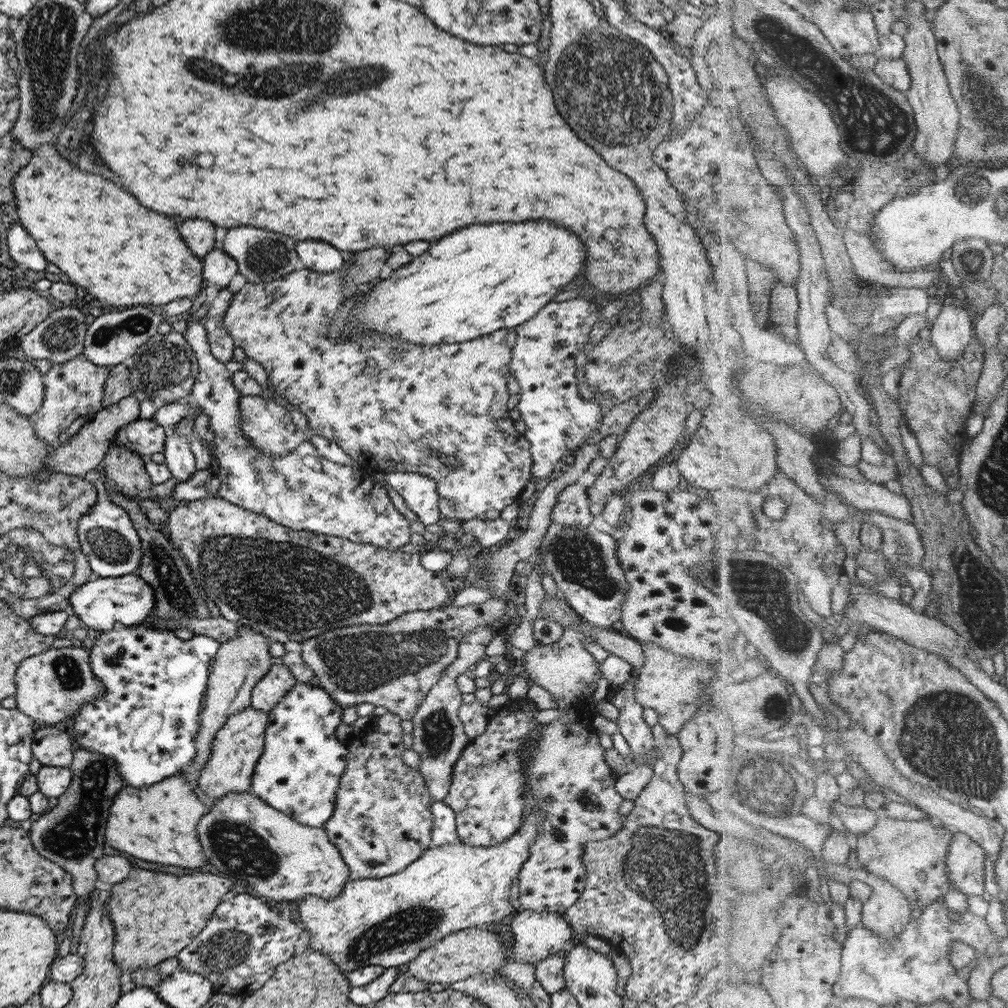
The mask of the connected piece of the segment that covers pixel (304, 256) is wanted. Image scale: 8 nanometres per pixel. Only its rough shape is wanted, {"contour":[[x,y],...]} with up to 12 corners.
{"contour":[[319,240],[295,242],[305,269],[334,271],[345,263],[344,252]]}

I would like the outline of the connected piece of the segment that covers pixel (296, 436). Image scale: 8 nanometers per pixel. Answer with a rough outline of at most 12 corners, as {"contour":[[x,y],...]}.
{"contour":[[241,396],[240,433],[258,452],[287,454],[306,438],[274,400]]}

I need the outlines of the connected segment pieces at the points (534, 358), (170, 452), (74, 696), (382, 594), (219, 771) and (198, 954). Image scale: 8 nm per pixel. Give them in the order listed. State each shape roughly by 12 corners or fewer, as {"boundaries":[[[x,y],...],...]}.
{"boundaries":[[[590,296],[515,326],[509,375],[531,478],[599,426],[575,360],[601,319]],[[166,429],[163,464],[177,483],[195,471],[185,436]],[[79,644],[49,647],[15,671],[15,709],[66,728],[104,693]],[[217,496],[167,538],[225,620],[284,644],[447,603],[420,551]],[[249,706],[215,733],[197,787],[212,803],[249,790],[267,713]],[[249,893],[223,900],[177,954],[215,992],[247,996],[302,931]]]}

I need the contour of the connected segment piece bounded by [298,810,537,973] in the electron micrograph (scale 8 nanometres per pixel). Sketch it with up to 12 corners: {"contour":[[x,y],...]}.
{"contour":[[535,810],[507,840],[429,847],[307,895],[311,952],[397,967],[516,912]]}

